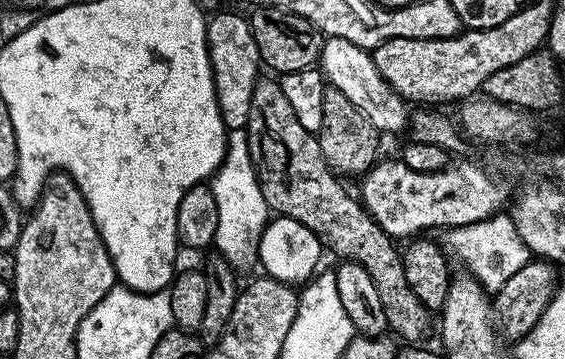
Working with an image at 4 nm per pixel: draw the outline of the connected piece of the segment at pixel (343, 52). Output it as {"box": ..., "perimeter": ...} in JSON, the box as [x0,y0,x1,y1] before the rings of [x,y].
{"box":[319,37,410,134],"perimeter":[[[325,37],[319,68],[328,88],[343,91],[343,95],[347,95],[347,99],[351,99],[351,103],[355,103],[355,107],[359,107],[359,111],[363,111],[363,115],[367,115],[367,119],[371,119],[373,126],[382,134],[397,133],[404,125],[410,124],[410,106],[394,91],[391,83],[379,75],[379,67],[375,67],[370,50],[360,49],[347,39]]]}

